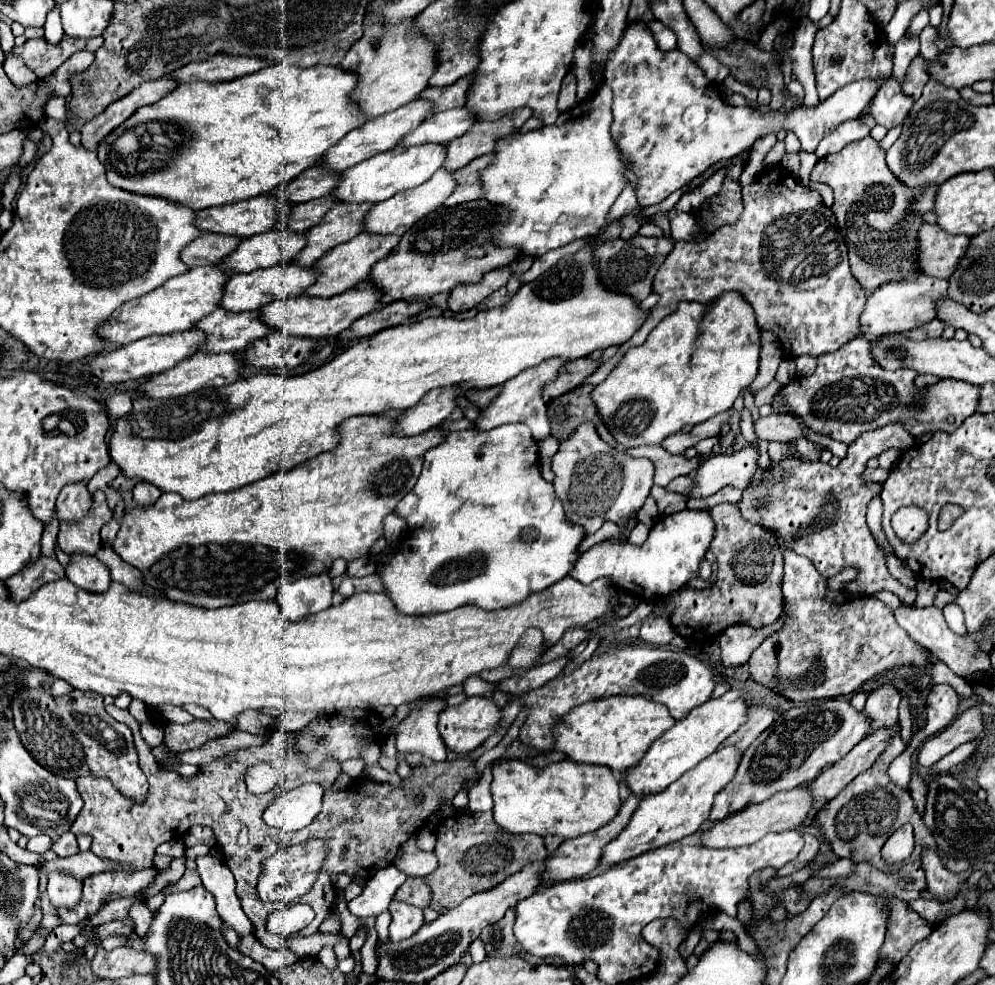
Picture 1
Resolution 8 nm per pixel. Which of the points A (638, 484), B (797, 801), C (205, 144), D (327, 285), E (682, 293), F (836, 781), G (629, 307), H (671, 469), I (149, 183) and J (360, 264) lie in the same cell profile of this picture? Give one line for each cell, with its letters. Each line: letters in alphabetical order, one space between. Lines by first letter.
A
B
C I
D J
E
F
G
H

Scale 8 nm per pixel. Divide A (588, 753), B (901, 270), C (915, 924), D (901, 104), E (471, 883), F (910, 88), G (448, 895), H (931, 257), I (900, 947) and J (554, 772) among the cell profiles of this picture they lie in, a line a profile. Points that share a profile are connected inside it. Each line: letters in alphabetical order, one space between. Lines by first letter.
A
B
C I
D
E G
F
H
J

